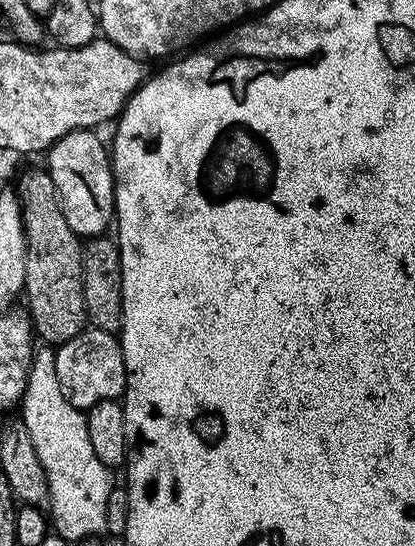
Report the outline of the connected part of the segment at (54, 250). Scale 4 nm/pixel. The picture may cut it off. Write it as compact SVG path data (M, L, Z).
M46 169L27 171L19 179L17 194L23 208L23 228L27 238L25 257L25 281L22 294L27 295L26 314L31 320L34 334L43 338L47 345L58 345L77 337L88 326L85 313L85 293L83 292L83 243L81 236L69 229L65 213L59 208L59 194L53 185L53 177Z

